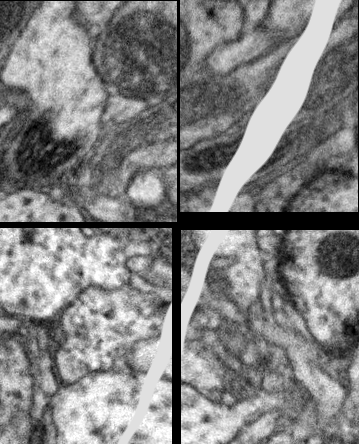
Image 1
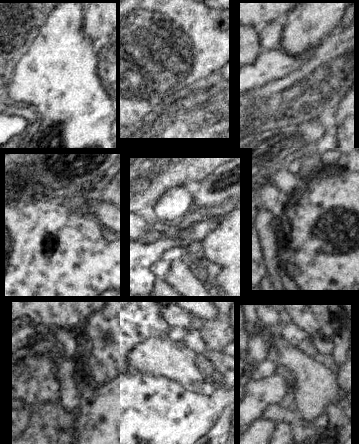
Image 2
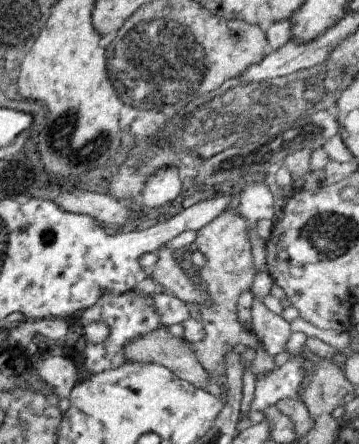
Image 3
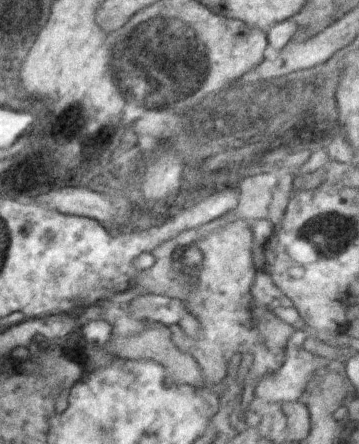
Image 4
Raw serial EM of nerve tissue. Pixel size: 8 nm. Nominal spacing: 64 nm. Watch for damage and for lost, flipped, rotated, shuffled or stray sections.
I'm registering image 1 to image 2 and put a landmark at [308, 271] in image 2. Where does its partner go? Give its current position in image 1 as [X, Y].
[307, 293]

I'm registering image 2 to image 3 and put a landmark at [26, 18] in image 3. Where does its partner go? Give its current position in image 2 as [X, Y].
[21, 21]

